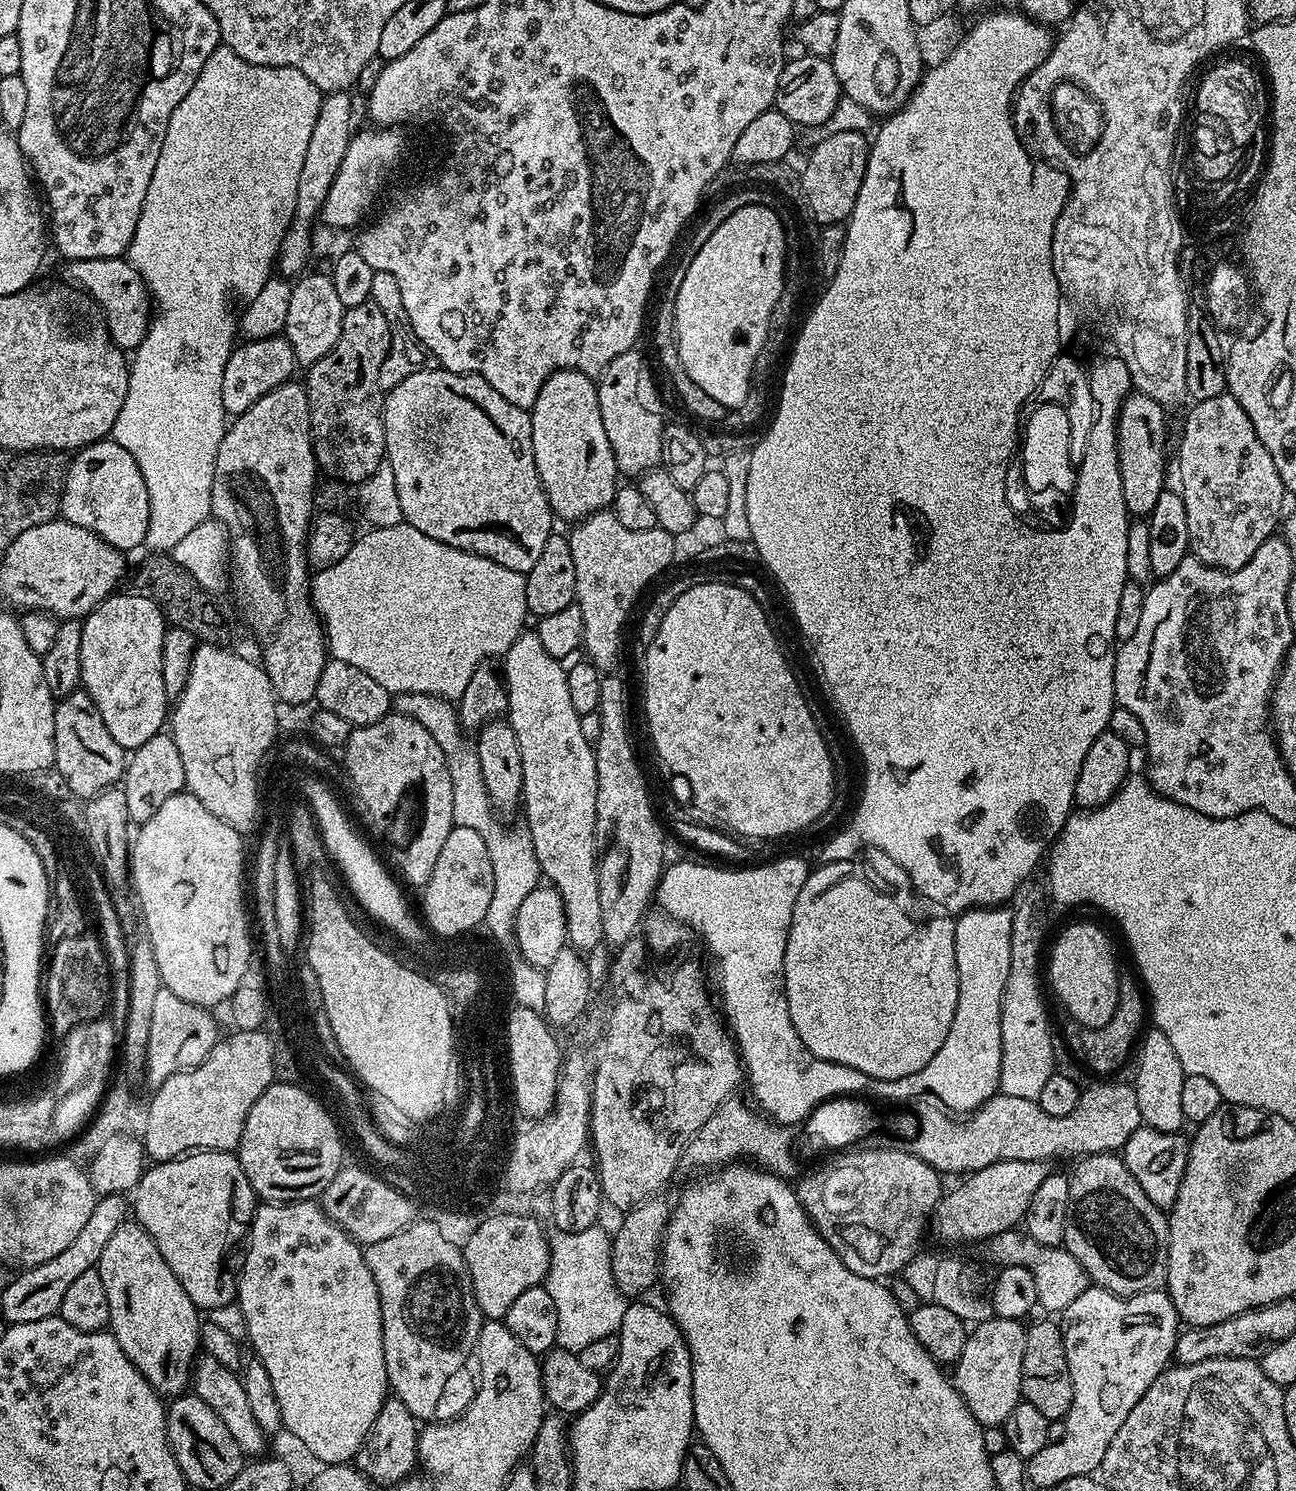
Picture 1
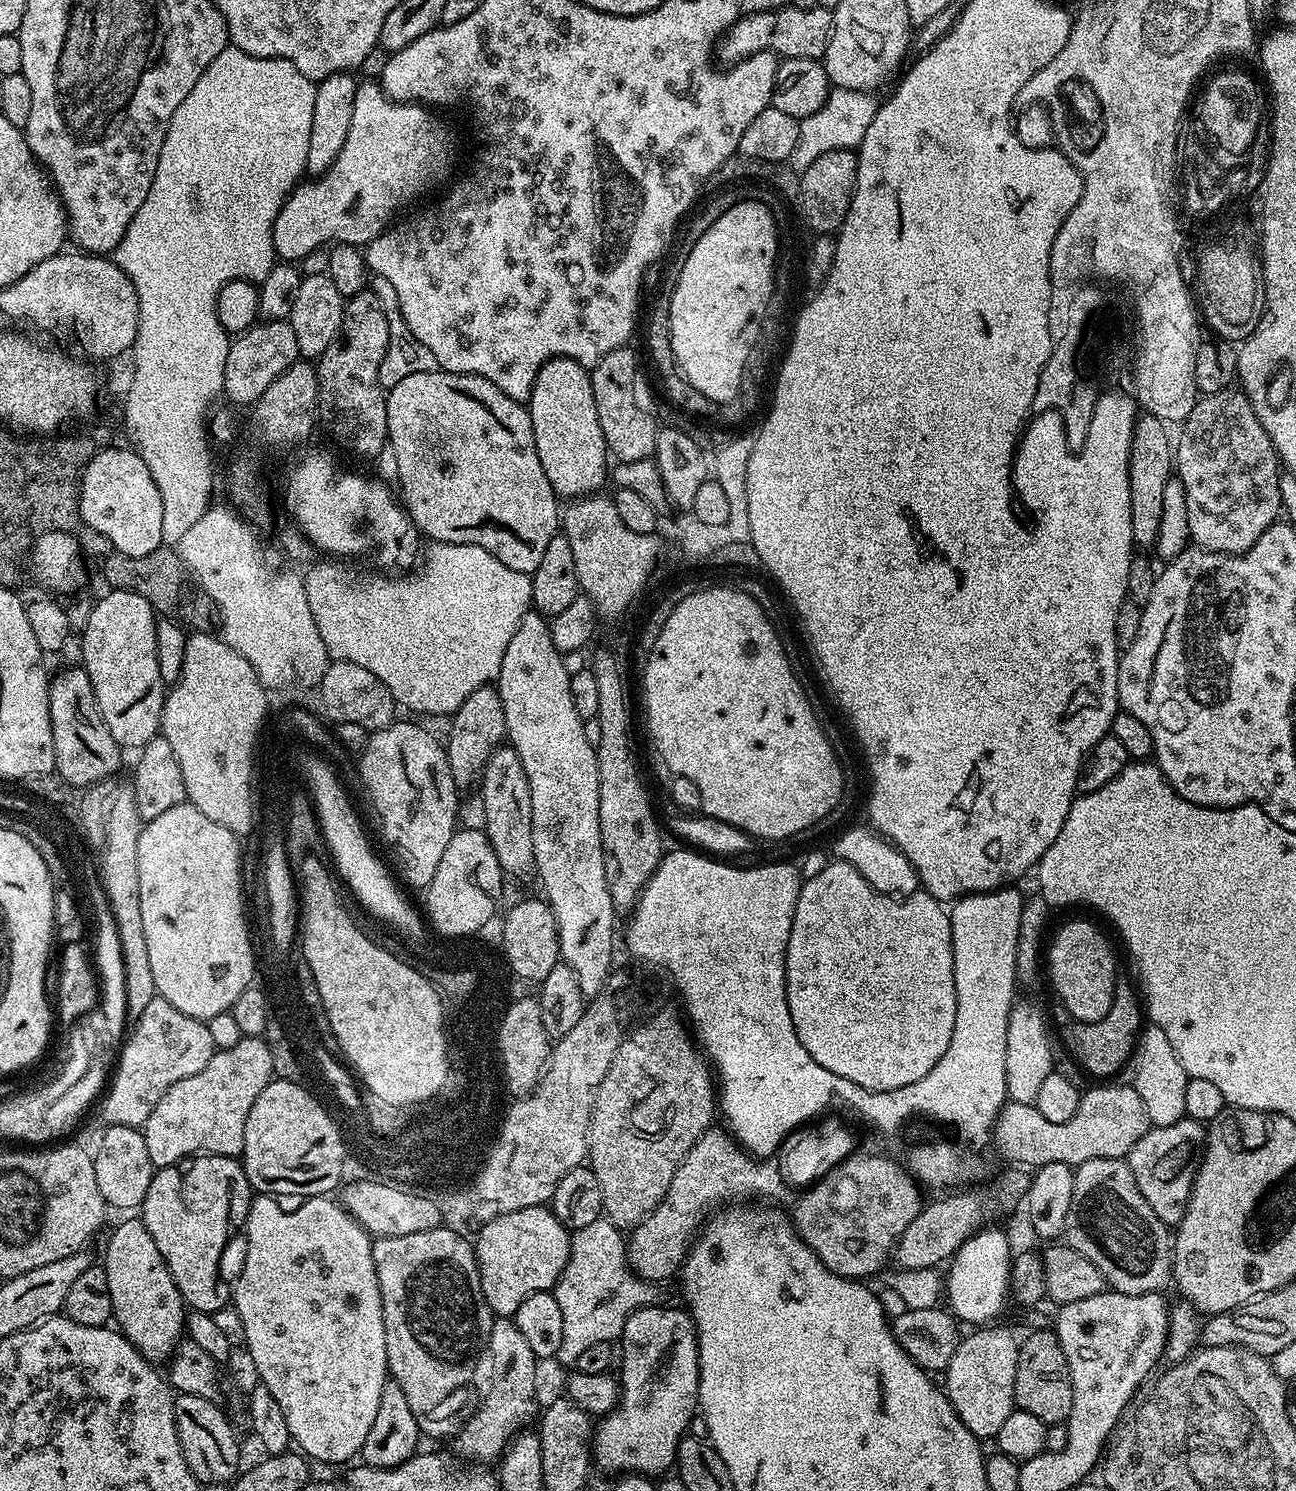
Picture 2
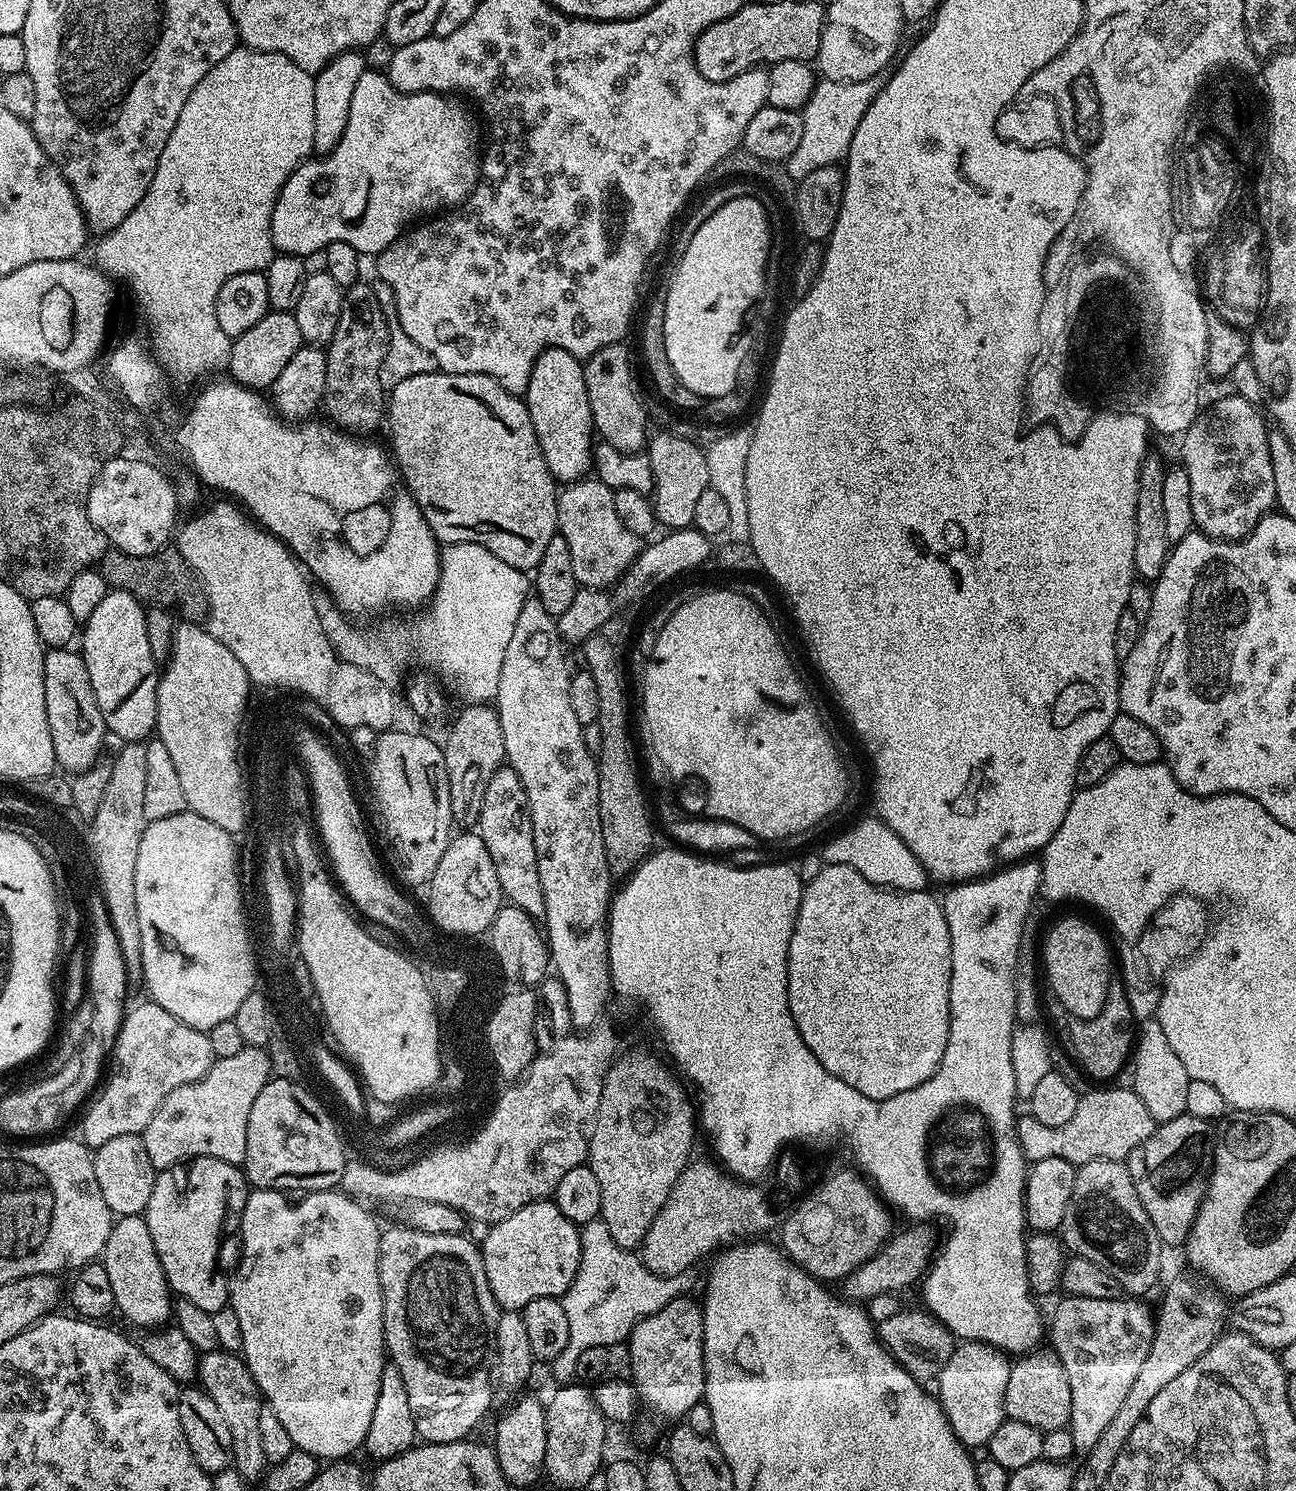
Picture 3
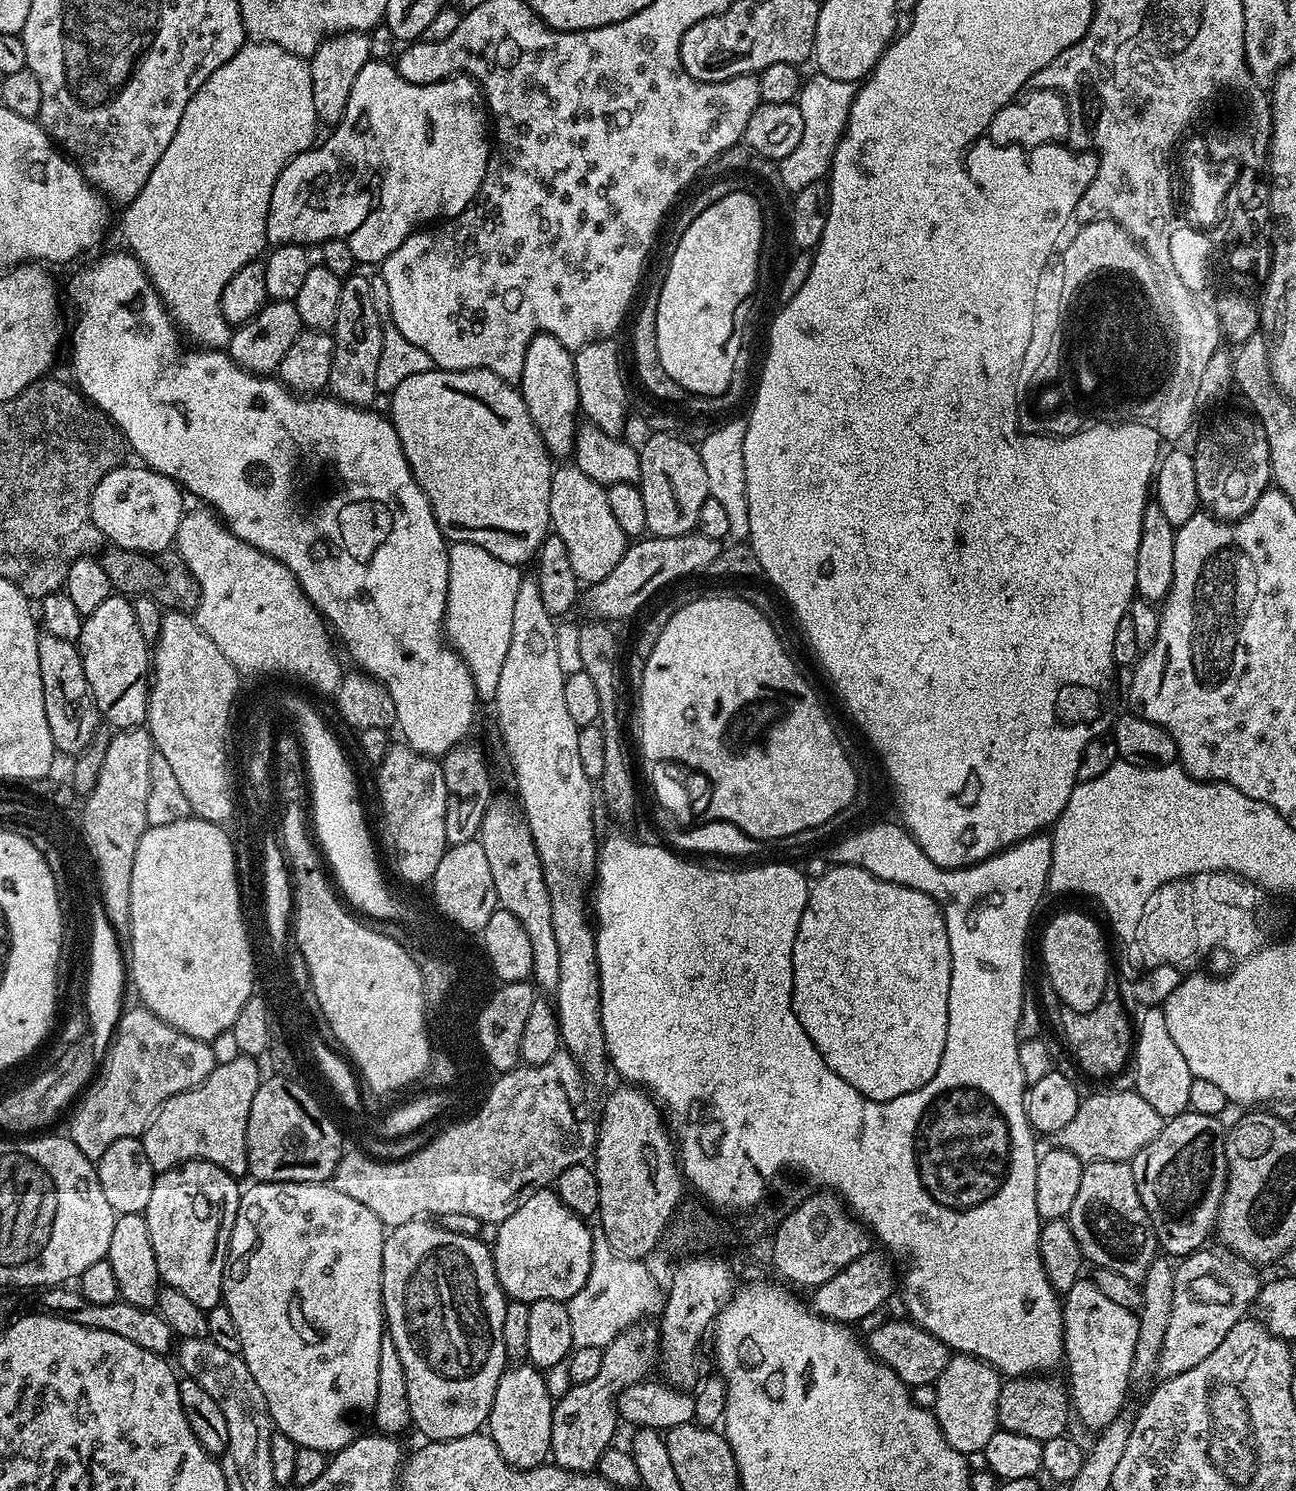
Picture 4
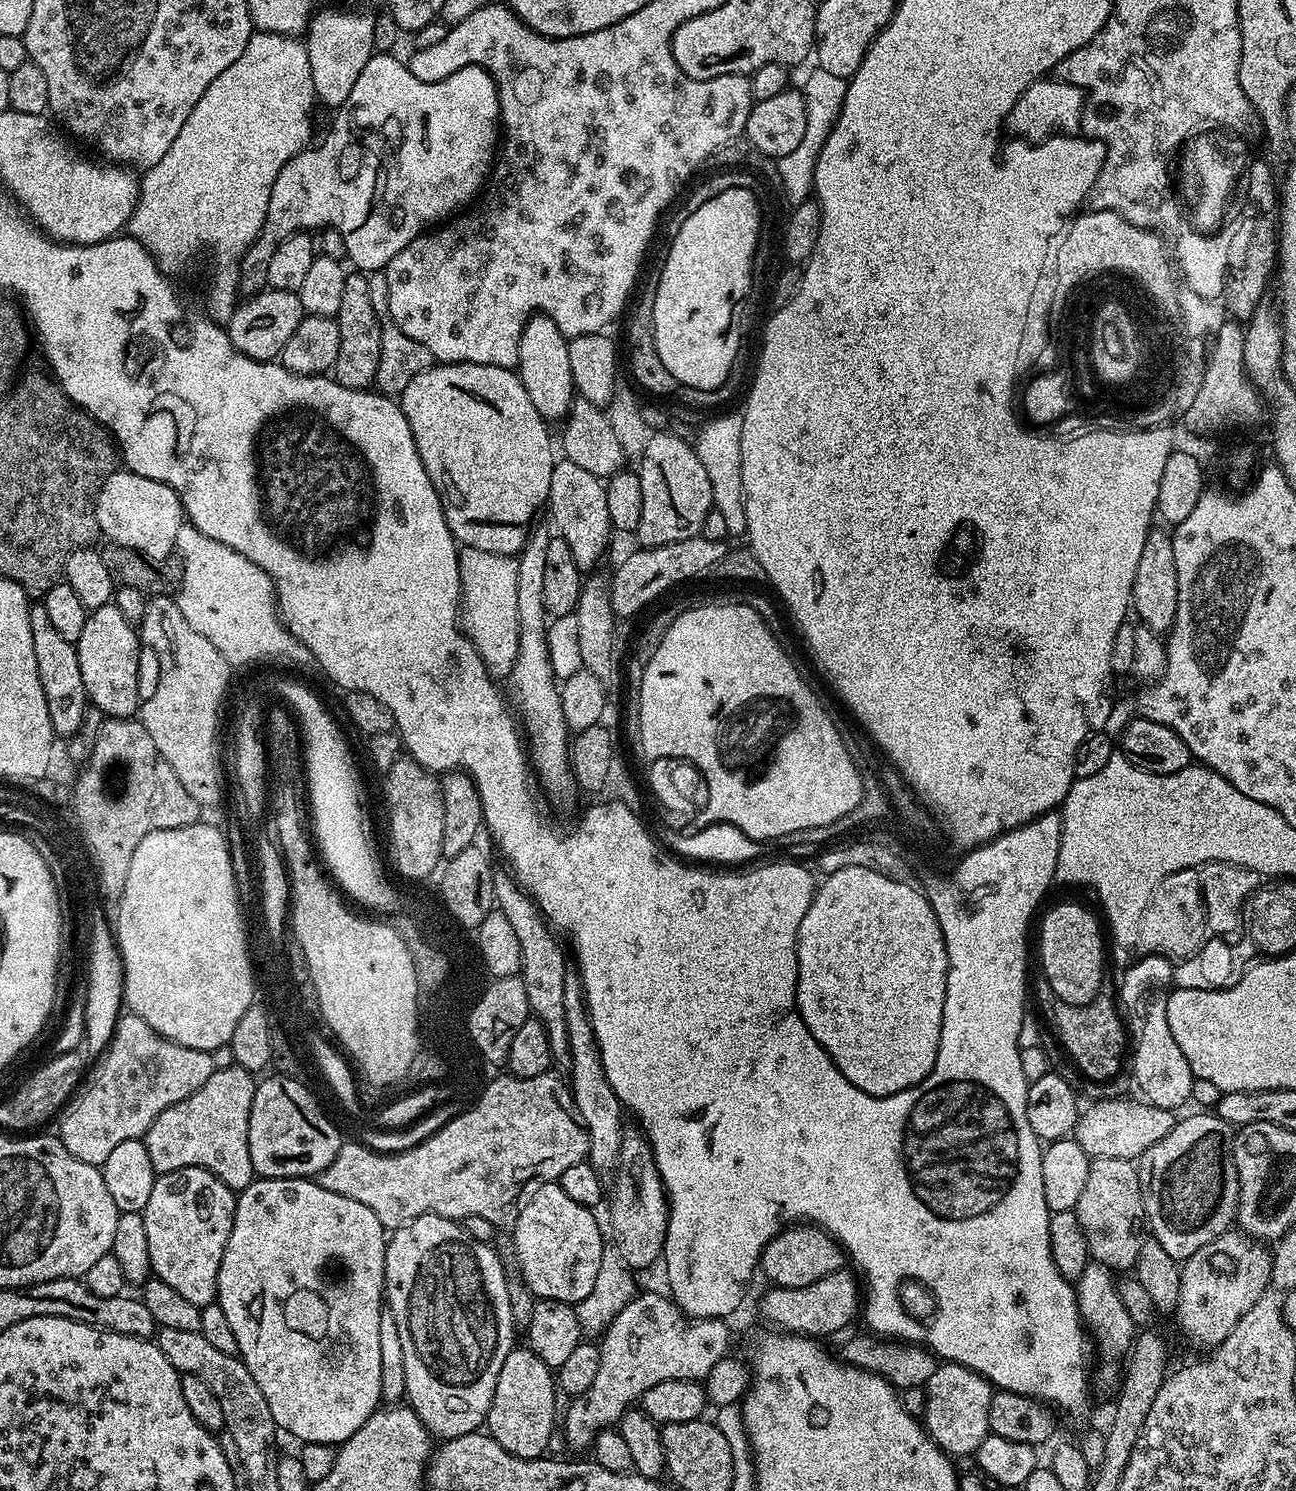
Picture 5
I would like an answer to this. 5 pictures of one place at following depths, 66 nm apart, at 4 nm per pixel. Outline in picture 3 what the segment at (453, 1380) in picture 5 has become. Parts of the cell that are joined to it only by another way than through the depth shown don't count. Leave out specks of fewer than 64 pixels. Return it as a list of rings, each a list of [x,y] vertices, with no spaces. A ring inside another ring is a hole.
[[[411,1226],[405,1228],[387,1228],[385,1227],[380,1234],[380,1257],[378,1258],[378,1270],[380,1271],[380,1285],[382,1286],[382,1298],[384,1299],[384,1346],[387,1355],[390,1357],[391,1363],[398,1366],[398,1370],[402,1374],[402,1382],[406,1382],[406,1395],[410,1398],[410,1408],[417,1414],[430,1412],[434,1408],[440,1407],[450,1396],[462,1396],[468,1398],[465,1403],[459,1404],[458,1417],[455,1420],[444,1418],[437,1422],[432,1428],[432,1422],[424,1416],[417,1417],[416,1431],[421,1437],[430,1437],[433,1444],[445,1444],[446,1442],[454,1442],[455,1440],[463,1440],[469,1435],[467,1420],[476,1424],[488,1412],[488,1407],[492,1404],[492,1388],[488,1385],[488,1380],[484,1376],[472,1376],[472,1371],[483,1362],[489,1359],[490,1353],[496,1346],[496,1327],[498,1326],[498,1318],[502,1311],[496,1305],[494,1294],[490,1294],[490,1282],[486,1282],[486,1266],[482,1262],[482,1254],[479,1247],[474,1243],[471,1244],[467,1240],[467,1235],[456,1235],[454,1233],[430,1234],[420,1232]]]

